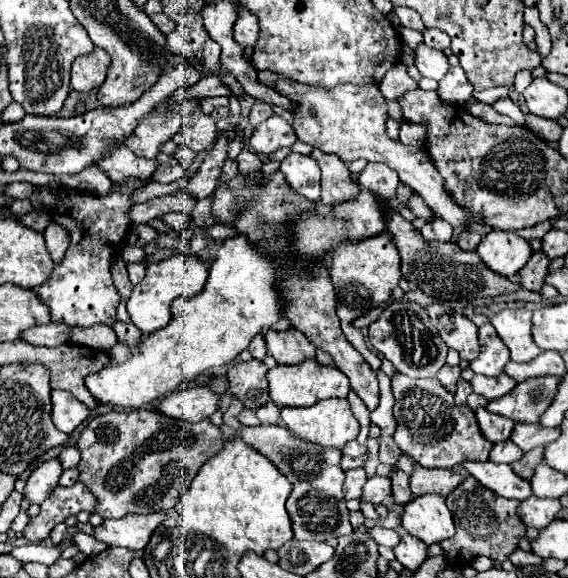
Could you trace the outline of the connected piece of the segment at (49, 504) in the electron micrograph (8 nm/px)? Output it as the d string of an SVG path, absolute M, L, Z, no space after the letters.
M74 483L72 487L58 487L40 505L40 513L32 517L30 523L24 527L22 537L28 543L42 543L50 537L50 531L58 523L64 523L66 517L78 515L80 511L96 511L96 499L88 491L88 487L82 483Z

